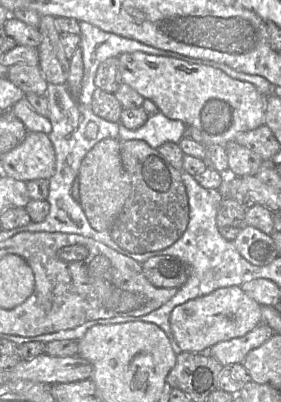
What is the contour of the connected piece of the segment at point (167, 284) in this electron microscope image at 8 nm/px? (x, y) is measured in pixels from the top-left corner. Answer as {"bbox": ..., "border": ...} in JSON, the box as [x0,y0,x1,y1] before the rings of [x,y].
{"bbox":[142,256,190,288],"border":[[[154,256],[142,263],[147,280],[160,288],[180,288],[190,276],[190,266],[175,256]]]}

